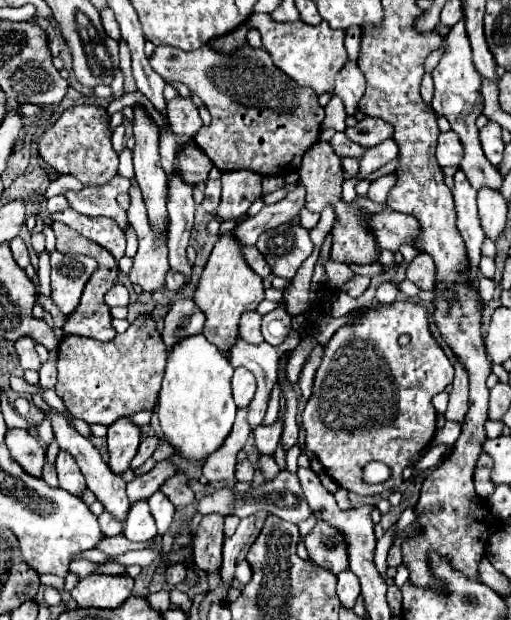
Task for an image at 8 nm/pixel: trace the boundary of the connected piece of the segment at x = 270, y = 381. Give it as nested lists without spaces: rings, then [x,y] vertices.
[[[292,331],[279,348],[275,348],[267,342],[253,346],[245,340],[237,340],[237,344],[233,346],[231,356],[229,356],[231,366],[235,366],[235,368],[245,366],[257,378],[257,392],[255,392],[253,402],[249,404],[249,414],[247,414],[247,422],[249,422],[251,430],[255,430],[265,418],[271,390],[277,384],[277,362],[281,358],[281,354],[293,351],[300,341],[301,337],[298,332]]]

